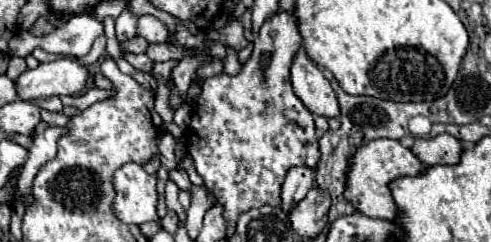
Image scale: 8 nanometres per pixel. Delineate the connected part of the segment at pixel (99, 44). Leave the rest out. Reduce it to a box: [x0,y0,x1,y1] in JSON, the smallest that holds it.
[83,35,107,63]

